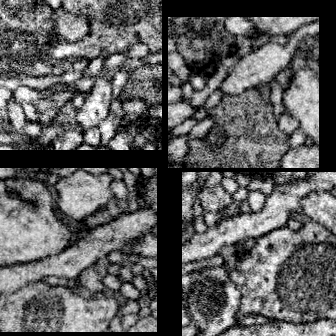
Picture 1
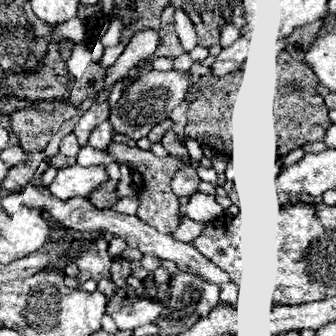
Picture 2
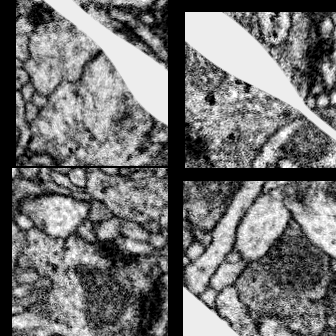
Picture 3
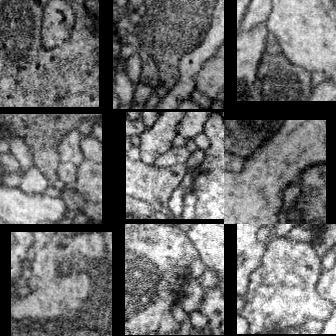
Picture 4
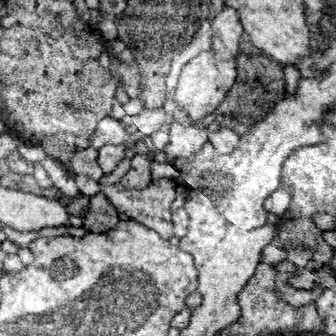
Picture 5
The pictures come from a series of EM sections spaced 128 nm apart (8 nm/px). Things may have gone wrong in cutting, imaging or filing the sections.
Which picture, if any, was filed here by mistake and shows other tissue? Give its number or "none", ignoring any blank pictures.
none

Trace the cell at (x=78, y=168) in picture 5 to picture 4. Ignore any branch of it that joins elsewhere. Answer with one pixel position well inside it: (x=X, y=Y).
(x=70, y=149)

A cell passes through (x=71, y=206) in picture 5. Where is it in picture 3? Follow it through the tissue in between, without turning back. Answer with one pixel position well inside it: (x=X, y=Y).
(x=97, y=212)

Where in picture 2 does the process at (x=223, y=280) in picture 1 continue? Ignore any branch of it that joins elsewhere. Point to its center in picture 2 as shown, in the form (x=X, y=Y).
(x=192, y=297)

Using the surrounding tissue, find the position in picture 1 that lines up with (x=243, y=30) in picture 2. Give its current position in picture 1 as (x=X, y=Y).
(x=229, y=64)

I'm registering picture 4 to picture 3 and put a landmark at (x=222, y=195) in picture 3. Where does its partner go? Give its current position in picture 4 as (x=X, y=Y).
(x=198, y=23)

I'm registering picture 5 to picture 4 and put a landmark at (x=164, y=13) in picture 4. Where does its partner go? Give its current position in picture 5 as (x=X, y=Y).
(x=156, y=9)

